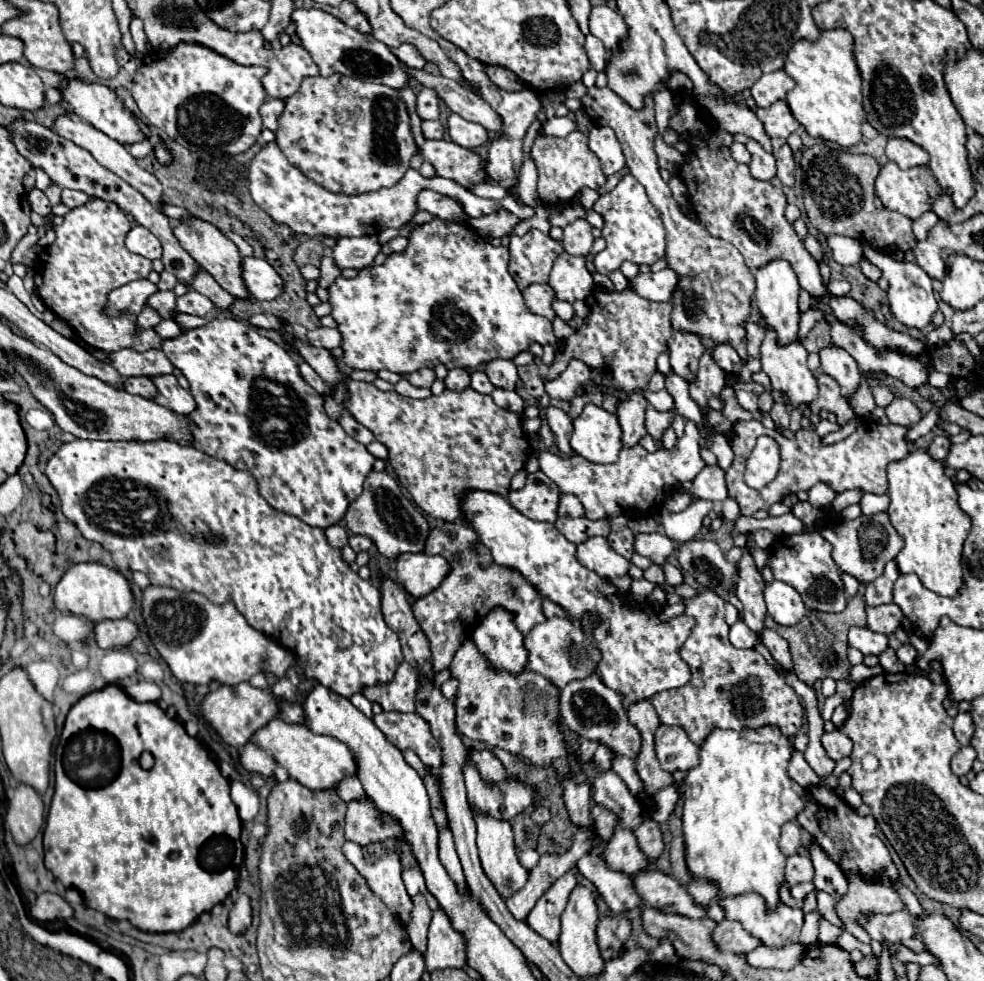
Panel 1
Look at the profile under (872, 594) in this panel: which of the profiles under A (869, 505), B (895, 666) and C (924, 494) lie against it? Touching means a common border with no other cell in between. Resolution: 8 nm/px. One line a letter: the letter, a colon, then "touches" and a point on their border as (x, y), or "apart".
A: apart
B: apart
C: touches (897, 567)

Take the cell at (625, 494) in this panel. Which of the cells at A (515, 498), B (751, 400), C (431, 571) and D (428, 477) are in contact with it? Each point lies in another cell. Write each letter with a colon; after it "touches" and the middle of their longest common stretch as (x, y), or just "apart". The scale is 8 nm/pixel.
A: touches (551, 480)
B: apart
C: apart
D: touches (530, 444)

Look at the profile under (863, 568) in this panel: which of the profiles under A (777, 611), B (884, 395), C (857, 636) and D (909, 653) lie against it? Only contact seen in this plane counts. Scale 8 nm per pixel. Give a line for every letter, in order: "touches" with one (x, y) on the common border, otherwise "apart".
A: apart
B: apart
C: apart
D: apart

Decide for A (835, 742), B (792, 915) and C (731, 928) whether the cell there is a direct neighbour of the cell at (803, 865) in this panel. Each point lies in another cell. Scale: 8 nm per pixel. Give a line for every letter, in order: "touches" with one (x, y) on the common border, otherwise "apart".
A: apart
B: apart
C: apart

